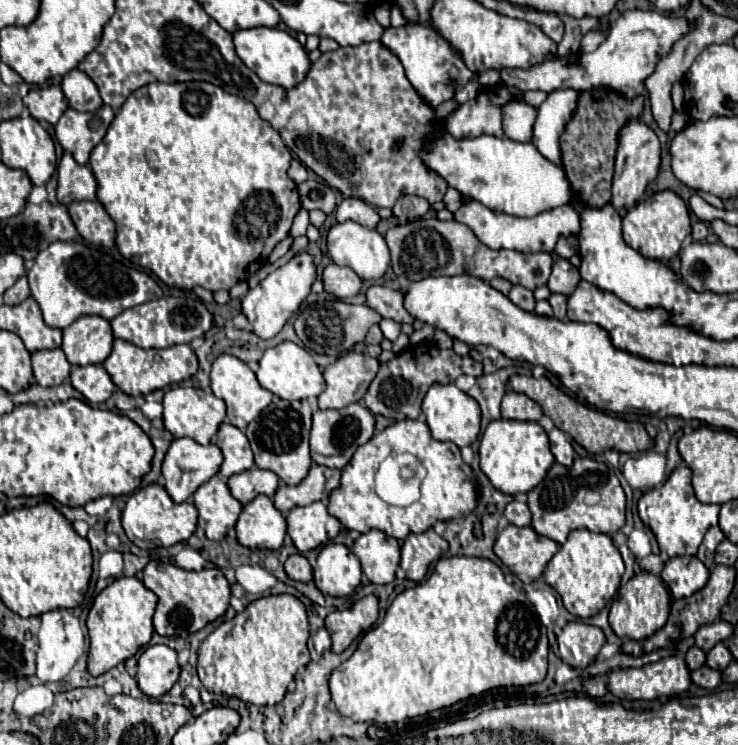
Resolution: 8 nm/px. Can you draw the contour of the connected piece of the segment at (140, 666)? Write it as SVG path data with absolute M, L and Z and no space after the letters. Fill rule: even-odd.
M149 646L137 662L137 684L143 694L159 698L171 690L179 678L177 652L169 646Z

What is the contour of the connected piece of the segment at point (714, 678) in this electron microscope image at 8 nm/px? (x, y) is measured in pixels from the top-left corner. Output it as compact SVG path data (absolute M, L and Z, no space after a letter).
M701 666L701 668L691 672L691 682L701 686L701 688L713 690L713 688L717 688L721 684L721 672L711 670L709 666Z

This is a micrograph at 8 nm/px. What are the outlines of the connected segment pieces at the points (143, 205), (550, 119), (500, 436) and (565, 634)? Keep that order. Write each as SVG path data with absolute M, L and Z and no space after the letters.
M153 82L153 84L147 84L135 90L125 100L121 110L115 114L105 138L91 150L89 168L97 180L97 200L105 206L107 214L115 222L115 232L117 232L115 246L123 258L149 270L151 274L155 274L161 282L165 282L171 288L193 290L195 286L203 286L211 292L217 292L217 290L231 290L237 282L249 280L267 262L275 244L281 242L289 234L291 222L301 208L297 186L287 176L289 162L291 162L291 152L283 144L279 132L269 122L261 120L261 116L257 114L251 102L239 96L233 96L209 82L183 82L183 84Z
M555 90L539 106L537 122L533 128L533 144L537 150L555 166L561 166L561 146L559 136L565 124L571 120L577 106L575 90Z
M493 420L483 432L481 446L481 470L491 480L491 484L505 494L527 494L533 490L553 466L555 458L549 450L547 432L537 422L519 422L519 420Z
M569 622L557 636L558 656L573 668L587 668L595 660L605 636L601 628L583 622Z

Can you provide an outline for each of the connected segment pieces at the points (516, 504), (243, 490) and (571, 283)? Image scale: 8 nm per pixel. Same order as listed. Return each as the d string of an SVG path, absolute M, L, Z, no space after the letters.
M513 500L507 504L505 518L509 520L509 524L515 524L515 526L529 526L531 524L529 508L527 508L527 504L523 504L519 500Z
M253 466L253 468L245 470L245 472L233 474L227 484L229 484L231 494L241 504L247 504L259 494L265 494L265 496L273 498L275 490L277 490L277 484L279 484L279 476L275 472L271 472L271 470L261 470L261 468Z
M557 258L553 264L553 272L551 272L547 286L551 292L559 292L559 294L569 296L577 288L579 280L581 280L579 270L573 264L569 264L569 260Z

